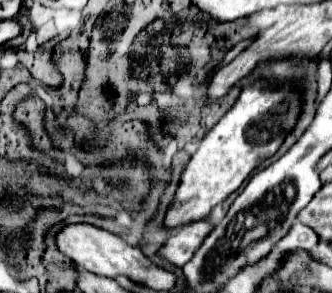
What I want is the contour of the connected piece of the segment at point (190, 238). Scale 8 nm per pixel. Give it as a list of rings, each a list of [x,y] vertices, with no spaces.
[[[208,218],[196,220],[192,224],[188,224],[186,228],[180,228],[178,232],[174,232],[168,240],[166,246],[160,248],[160,256],[168,262],[172,262],[174,266],[184,266],[194,252],[202,246],[204,238],[214,230],[214,224]]]

